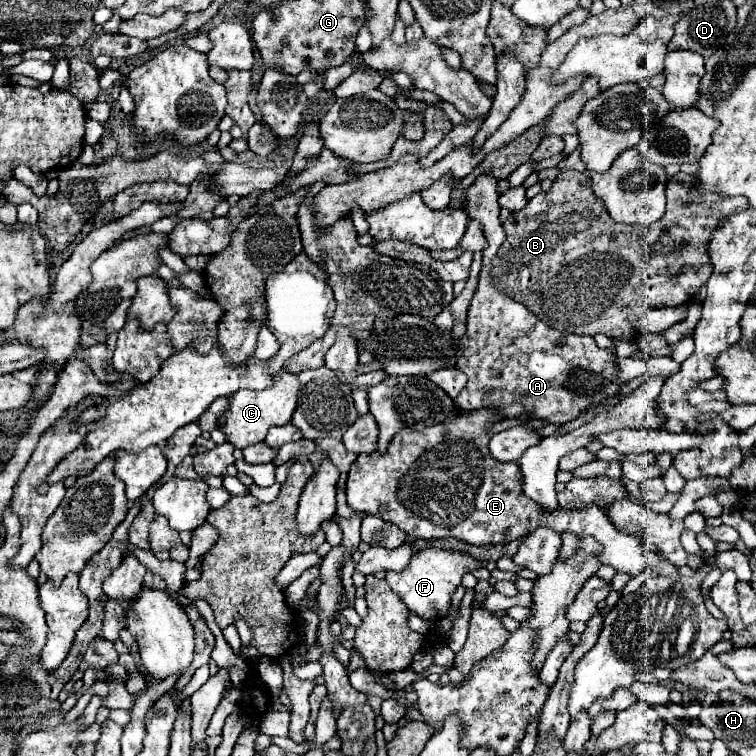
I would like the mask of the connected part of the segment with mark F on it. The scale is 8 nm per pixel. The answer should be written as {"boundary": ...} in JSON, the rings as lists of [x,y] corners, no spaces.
{"boundary":[[[428,548],[428,550],[416,552],[404,570],[400,570],[400,572],[388,570],[386,582],[400,596],[400,600],[408,606],[408,610],[412,614],[416,614],[428,622],[436,622],[446,616],[450,602],[452,602],[452,594],[460,586],[462,576],[466,572],[472,572],[474,568],[480,568],[480,562],[468,554],[448,552],[448,550],[440,550],[440,548]]]}

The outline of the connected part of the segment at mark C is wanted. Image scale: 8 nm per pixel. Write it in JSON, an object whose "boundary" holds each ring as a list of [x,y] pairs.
{"boundary":[[[282,372],[280,380],[272,388],[252,392],[252,390],[240,390],[230,398],[230,408],[226,412],[226,424],[222,432],[228,436],[228,442],[234,444],[236,448],[246,448],[248,444],[262,442],[270,426],[284,426],[290,422],[296,404],[298,404],[298,390],[300,390],[300,380],[294,374]]]}

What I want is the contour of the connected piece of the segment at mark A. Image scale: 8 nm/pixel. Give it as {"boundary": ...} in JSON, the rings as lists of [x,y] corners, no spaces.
{"boundary":[[[480,176],[470,188],[468,188],[468,202],[466,212],[470,218],[476,218],[482,224],[484,236],[488,240],[488,246],[484,248],[484,262],[480,270],[478,288],[470,300],[468,308],[468,330],[460,340],[462,354],[458,360],[458,368],[468,376],[468,384],[464,392],[456,398],[456,406],[462,410],[480,410],[480,408],[496,408],[498,416],[502,418],[542,418],[552,424],[564,424],[580,416],[588,406],[604,404],[608,398],[614,398],[618,390],[622,388],[622,382],[618,378],[618,366],[616,366],[616,354],[608,348],[598,348],[594,338],[590,336],[576,336],[568,332],[554,330],[540,322],[524,304],[516,302],[510,294],[506,294],[490,276],[492,272],[492,258],[496,256],[498,248],[506,240],[506,232],[502,228],[502,222],[498,218],[500,206],[498,206],[498,180],[492,180],[492,176]]]}

